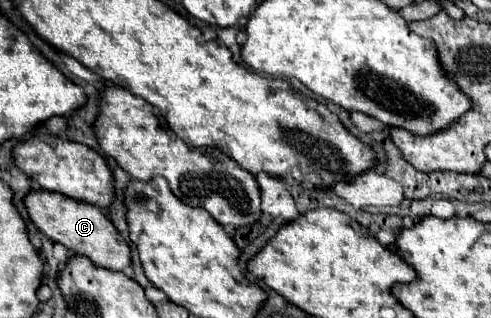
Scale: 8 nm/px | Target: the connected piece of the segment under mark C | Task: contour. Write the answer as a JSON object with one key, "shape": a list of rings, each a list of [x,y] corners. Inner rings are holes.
{"shape":[[[32,190],[26,196],[24,204],[30,212],[32,222],[38,226],[38,230],[44,232],[54,242],[60,242],[66,248],[70,248],[74,254],[88,256],[94,264],[108,268],[108,270],[124,270],[130,266],[132,262],[130,244],[118,234],[110,218],[98,206],[72,200],[68,196],[48,192],[48,190]]]}

